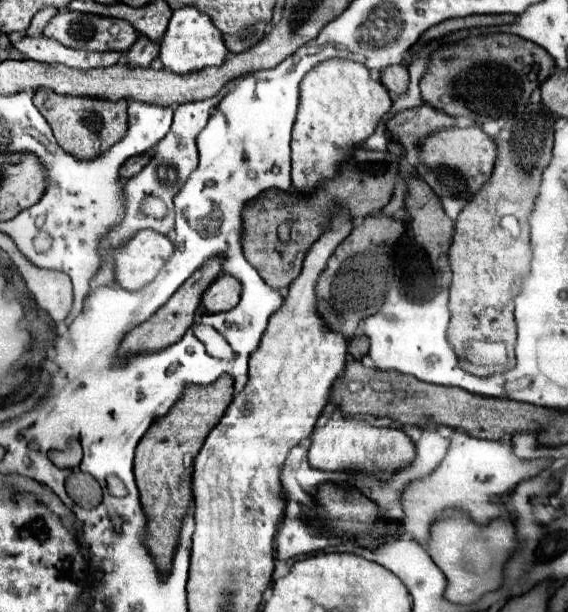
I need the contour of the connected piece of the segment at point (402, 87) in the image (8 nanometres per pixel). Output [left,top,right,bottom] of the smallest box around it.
[381,65,409,97]

